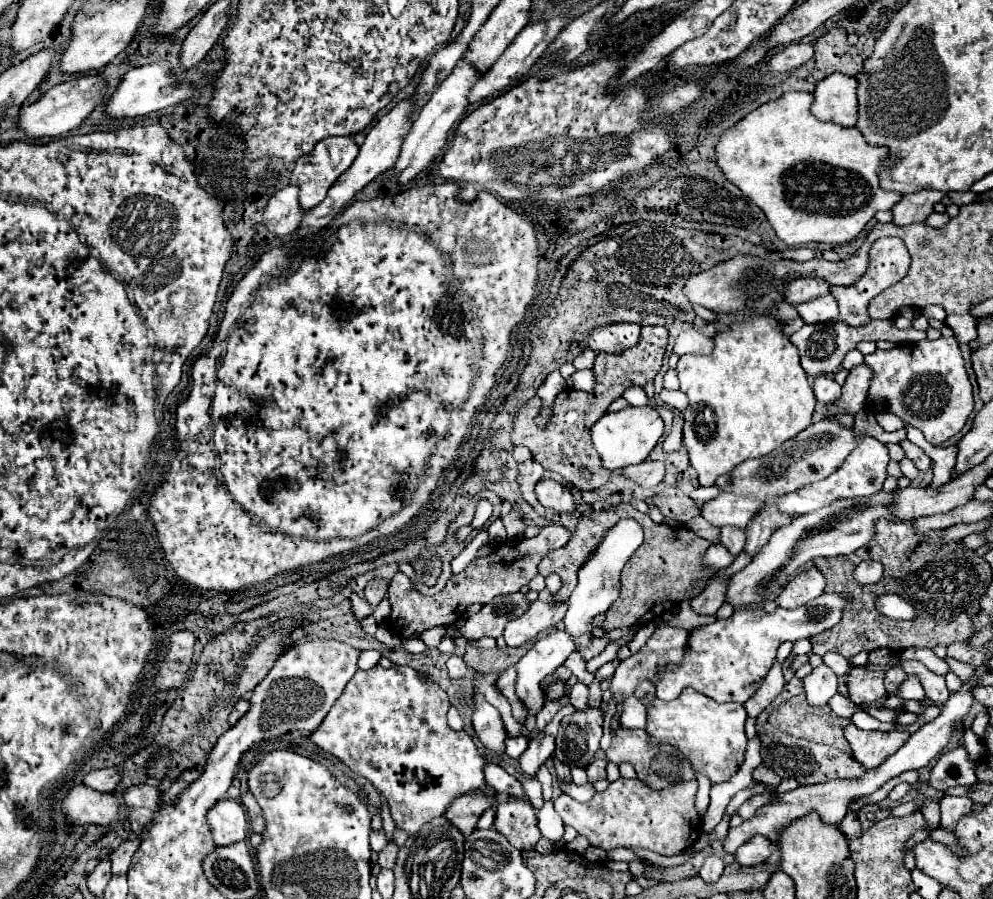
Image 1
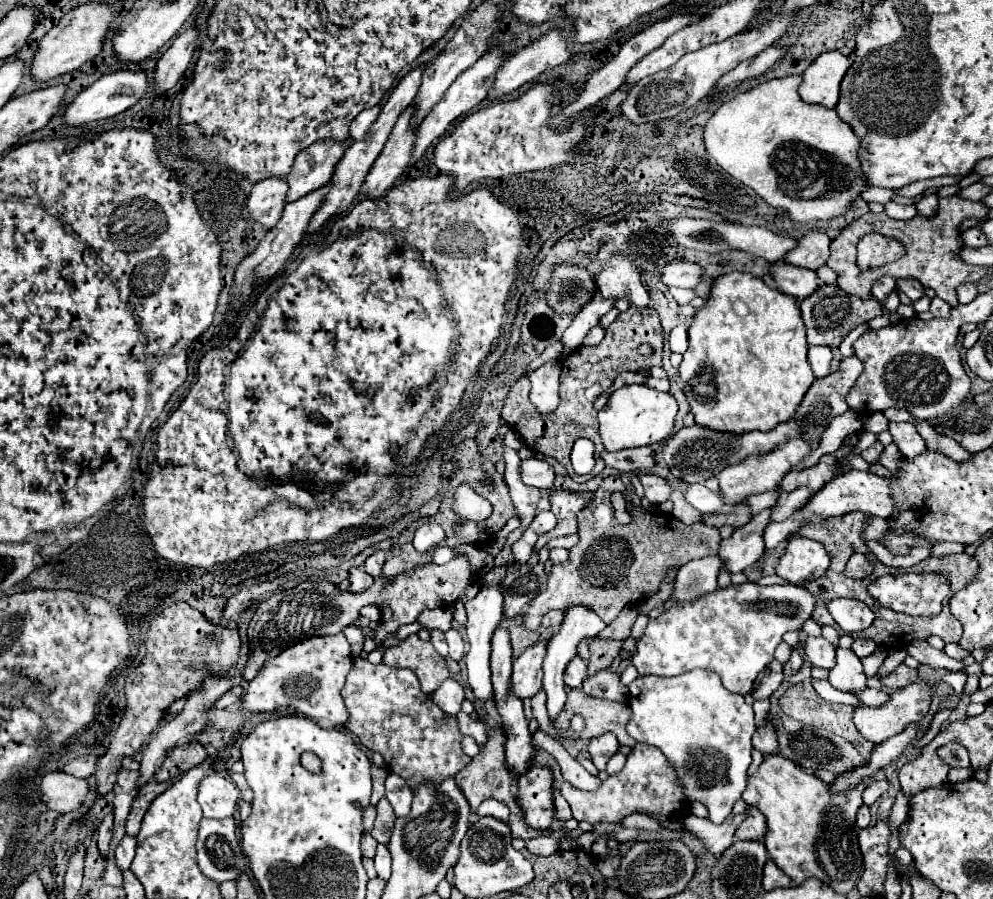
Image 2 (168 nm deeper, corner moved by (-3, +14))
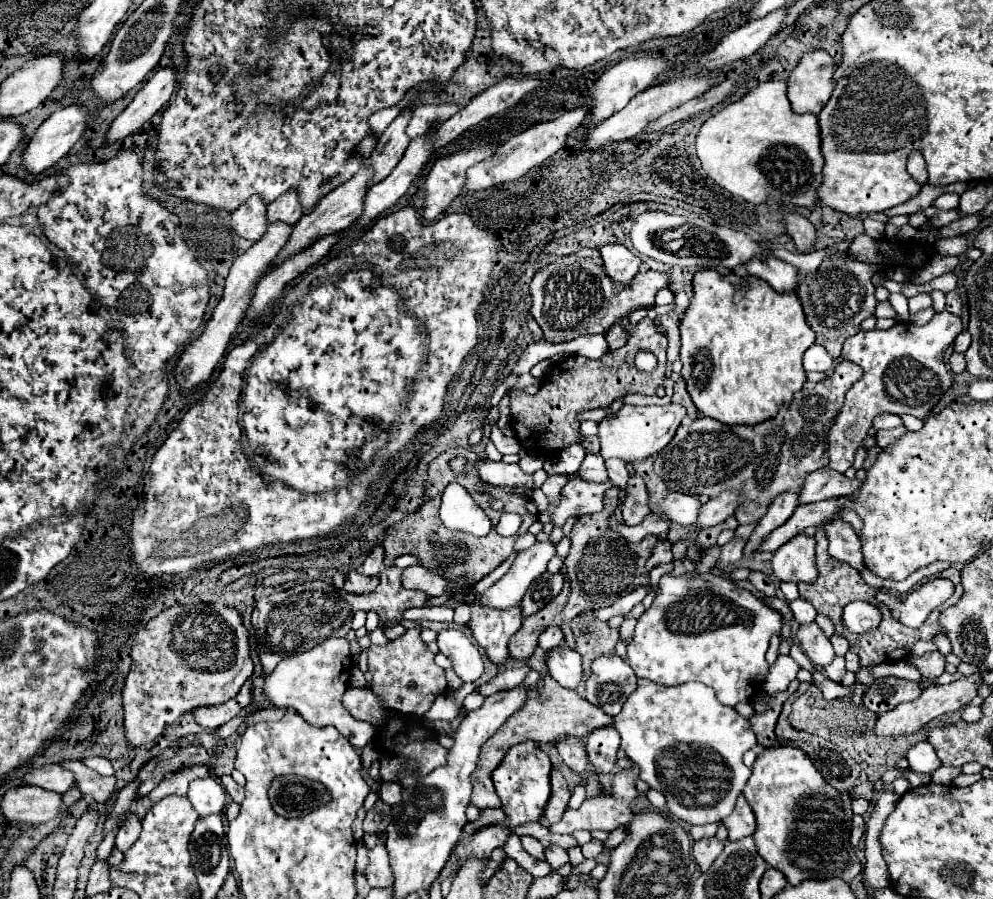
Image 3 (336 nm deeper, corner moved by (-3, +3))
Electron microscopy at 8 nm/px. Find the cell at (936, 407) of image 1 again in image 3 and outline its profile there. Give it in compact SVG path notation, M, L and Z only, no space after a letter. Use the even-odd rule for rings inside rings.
M940 312L926 326L896 322L888 330L858 330L854 336L846 338L842 358L862 366L864 376L846 392L844 404L828 430L828 456L832 470L846 472L852 466L854 452L868 436L876 414L912 414L922 420L928 416L932 406L952 386L952 376L942 362L942 354L960 332L962 320L950 312Z

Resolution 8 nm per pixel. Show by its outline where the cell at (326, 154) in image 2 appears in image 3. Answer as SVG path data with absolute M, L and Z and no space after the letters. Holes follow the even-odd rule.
M286 192L284 196L278 196L274 202L266 206L266 218L268 222L284 222L284 224L296 224L302 216L302 208L298 204L296 192Z

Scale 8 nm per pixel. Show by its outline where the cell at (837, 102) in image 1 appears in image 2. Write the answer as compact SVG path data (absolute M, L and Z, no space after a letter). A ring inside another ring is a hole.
M838 51L822 53L802 77L802 85L798 89L802 101L834 109L834 105L838 105L842 77L846 75L846 69L850 69L850 65L852 59Z

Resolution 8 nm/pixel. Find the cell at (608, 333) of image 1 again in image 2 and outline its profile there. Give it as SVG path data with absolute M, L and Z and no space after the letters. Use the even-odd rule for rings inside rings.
M614 257L606 263L598 277L598 291L602 299L628 299L630 307L648 307L650 297L644 289L638 269L624 257Z

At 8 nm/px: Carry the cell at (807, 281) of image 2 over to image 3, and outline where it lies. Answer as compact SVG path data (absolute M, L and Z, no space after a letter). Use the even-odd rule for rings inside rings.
M766 256L766 260L750 260L750 264L744 264L744 268L750 274L766 280L776 292L798 288L798 270L776 256Z

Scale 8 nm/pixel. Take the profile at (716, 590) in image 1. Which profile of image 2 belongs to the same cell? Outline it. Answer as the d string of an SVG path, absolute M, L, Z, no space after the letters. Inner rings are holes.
M764 509L750 523L746 523L744 527L738 527L732 533L732 537L722 541L720 553L718 553L724 561L722 571L742 573L746 567L758 561L758 557L764 553L762 531L768 523L770 523L770 511Z

